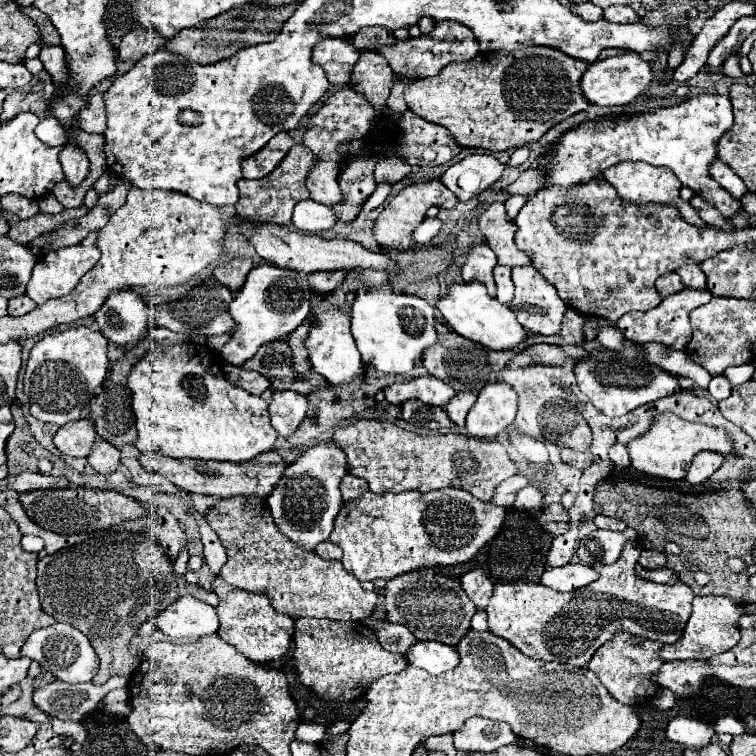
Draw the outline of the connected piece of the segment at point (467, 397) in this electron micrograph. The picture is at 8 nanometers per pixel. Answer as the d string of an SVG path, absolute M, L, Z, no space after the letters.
M458 392L456 396L450 398L450 402L446 404L446 414L450 416L450 420L456 426L464 426L466 414L472 408L472 404L476 402L476 394L474 392Z

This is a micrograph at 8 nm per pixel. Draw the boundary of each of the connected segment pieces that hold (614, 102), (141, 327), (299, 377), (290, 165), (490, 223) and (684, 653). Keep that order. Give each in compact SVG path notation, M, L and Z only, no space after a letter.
M628 52L628 54L614 56L614 58L596 60L596 64L590 64L588 70L580 78L580 88L582 88L584 98L590 104L598 104L598 106L624 106L624 104L630 104L640 94L644 94L652 80L654 80L654 74L652 74L650 64L644 62L640 54Z
M128 290L112 292L104 306L94 314L100 332L114 344L124 348L140 342L150 330L150 308L136 294Z
M284 340L260 348L260 352L256 352L252 360L244 362L242 368L256 370L266 376L272 390L296 390L300 394L308 394L316 384L320 384L320 380L324 380L312 370L308 374L296 372L292 366L292 348Z
M296 144L288 156L280 162L280 166L260 178L260 180L246 180L242 178L238 182L240 188L240 198L236 202L236 212L248 220L260 220L260 222L274 222L280 226L292 226L292 210L298 202L308 200L308 188L306 188L306 176L308 176L308 168L312 168L314 164L314 156L312 152L308 152L308 148L304 144Z
M494 202L488 210L478 218L480 232L486 236L488 246L496 252L498 264L506 264L510 268L530 264L528 256L520 252L514 244L516 224L506 216L506 208L502 202Z
M696 596L692 600L692 616L686 624L684 636L672 646L662 646L660 658L666 662L690 660L690 658L712 658L712 656L718 656L720 652L730 650L740 640L738 618L742 614L744 614L744 608L726 596Z

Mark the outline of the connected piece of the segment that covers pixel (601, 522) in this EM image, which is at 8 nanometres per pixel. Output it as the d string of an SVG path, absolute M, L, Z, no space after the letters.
M598 514L598 516L594 518L594 524L596 524L598 528L604 528L604 530L626 530L626 528L628 528L622 520L606 518L606 516L602 516L602 514Z

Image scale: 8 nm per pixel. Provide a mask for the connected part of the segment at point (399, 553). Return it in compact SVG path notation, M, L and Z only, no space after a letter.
M442 488L432 492L400 492L400 494L374 494L364 492L360 498L344 502L330 532L330 542L338 544L344 550L342 564L358 580L376 580L392 578L400 572L410 572L412 568L422 566L454 566L468 562L474 554L488 544L504 522L506 510L494 506L492 502L482 502L460 488Z

